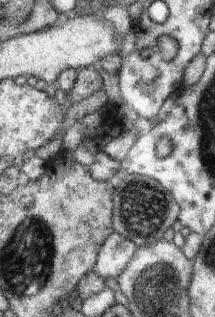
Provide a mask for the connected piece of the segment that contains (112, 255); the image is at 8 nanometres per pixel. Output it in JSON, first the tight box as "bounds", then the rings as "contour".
{"bounds":[95,233,136,280],"contour":[[[114,233],[103,243],[100,248],[99,260],[96,263],[95,272],[106,280],[118,279],[118,276],[126,270],[128,263],[131,262],[134,252],[136,252],[136,244],[131,240]]]}

